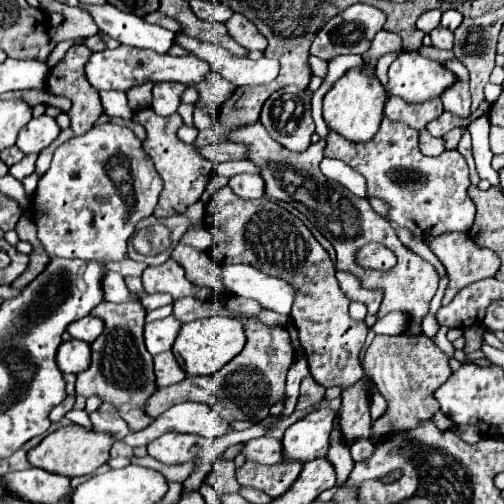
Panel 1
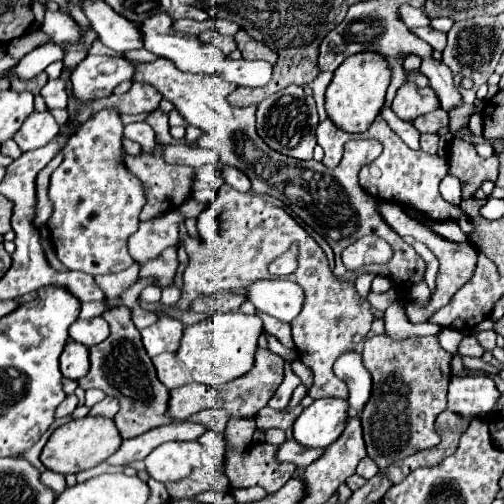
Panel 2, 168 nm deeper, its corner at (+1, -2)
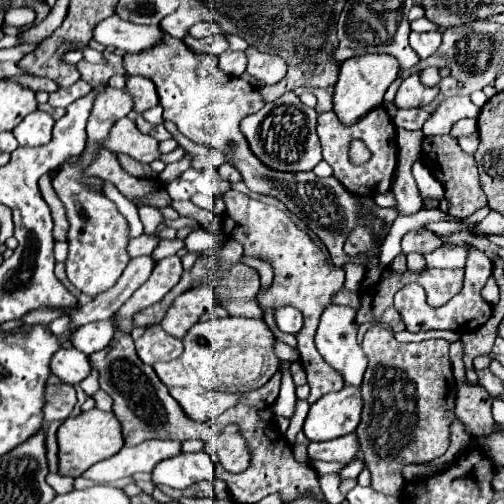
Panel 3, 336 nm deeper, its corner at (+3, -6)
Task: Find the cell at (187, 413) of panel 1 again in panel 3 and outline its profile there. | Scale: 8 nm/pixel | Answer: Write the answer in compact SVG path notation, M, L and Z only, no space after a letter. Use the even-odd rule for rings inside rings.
M146 440L138 446L124 446L112 458L94 464L84 478L96 482L112 482L120 478L130 478L138 472L152 472L154 466L166 458L180 454L180 442L176 440Z

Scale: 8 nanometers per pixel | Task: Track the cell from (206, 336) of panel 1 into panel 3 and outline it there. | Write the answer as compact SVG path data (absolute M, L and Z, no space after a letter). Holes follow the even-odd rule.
M224 316L206 322L196 322L182 338L182 362L190 366L206 390L250 392L264 386L280 368L280 358L274 354L274 336L262 318Z

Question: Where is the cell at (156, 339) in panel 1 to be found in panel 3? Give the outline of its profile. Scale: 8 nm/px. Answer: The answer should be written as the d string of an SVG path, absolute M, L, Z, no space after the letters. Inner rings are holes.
M152 326L136 340L136 352L144 364L156 364L160 360L174 360L182 354L182 342L166 336L160 326Z

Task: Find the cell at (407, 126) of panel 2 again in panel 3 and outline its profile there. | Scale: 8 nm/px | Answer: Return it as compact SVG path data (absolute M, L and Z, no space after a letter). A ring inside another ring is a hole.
M418 160L412 168L414 172L414 178L416 178L416 184L420 188L420 198L422 198L422 210L430 208L426 206L426 200L432 198L432 200L442 200L444 198L444 187L440 184L440 180Z

